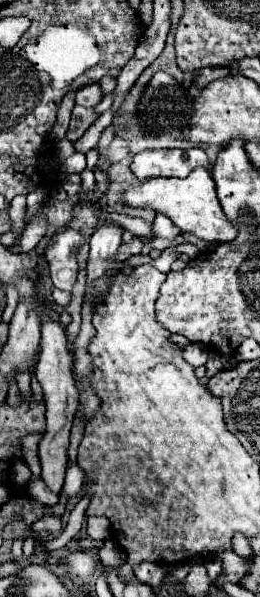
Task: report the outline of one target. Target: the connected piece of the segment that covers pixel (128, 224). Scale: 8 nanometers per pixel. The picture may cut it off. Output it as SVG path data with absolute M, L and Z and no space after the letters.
M99 209L99 219L101 221L113 221L123 225L124 230L131 231L135 236L153 238L153 227L141 218L123 217L123 215L109 215L103 209Z

